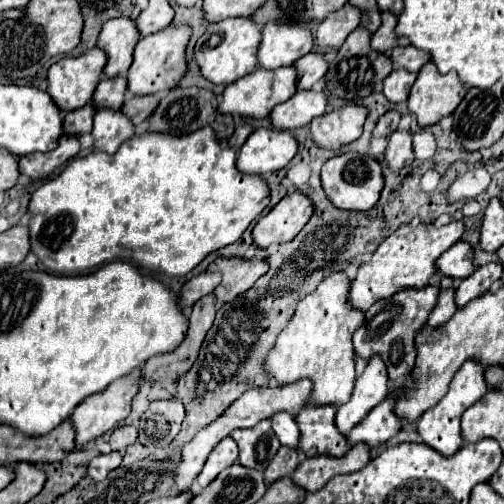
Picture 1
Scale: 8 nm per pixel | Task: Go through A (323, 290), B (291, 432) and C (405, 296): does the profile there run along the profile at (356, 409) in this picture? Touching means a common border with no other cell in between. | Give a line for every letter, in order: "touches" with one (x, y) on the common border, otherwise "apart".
A: touches (351, 394)
B: apart
C: touches (384, 363)

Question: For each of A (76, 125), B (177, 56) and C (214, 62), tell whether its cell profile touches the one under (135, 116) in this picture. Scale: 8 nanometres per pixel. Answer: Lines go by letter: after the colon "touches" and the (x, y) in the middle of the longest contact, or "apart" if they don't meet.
A: apart
B: touches (148, 94)
C: apart

